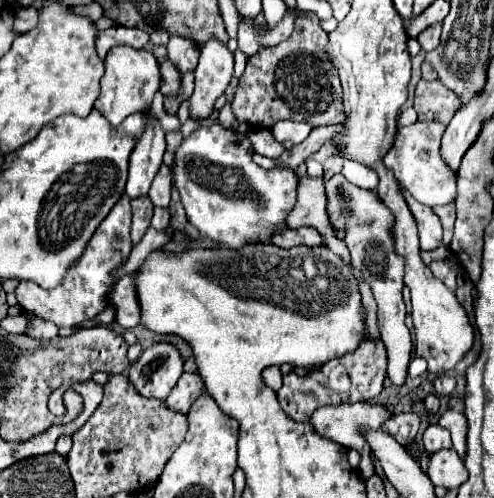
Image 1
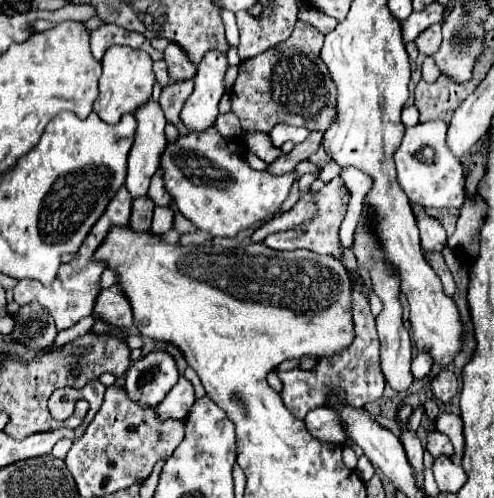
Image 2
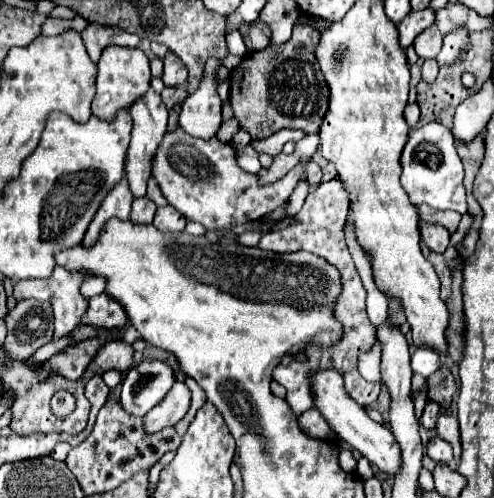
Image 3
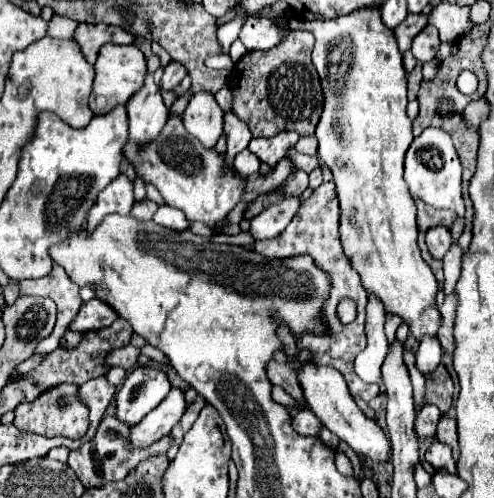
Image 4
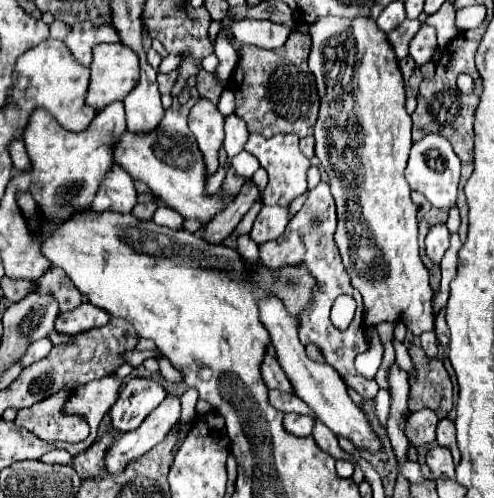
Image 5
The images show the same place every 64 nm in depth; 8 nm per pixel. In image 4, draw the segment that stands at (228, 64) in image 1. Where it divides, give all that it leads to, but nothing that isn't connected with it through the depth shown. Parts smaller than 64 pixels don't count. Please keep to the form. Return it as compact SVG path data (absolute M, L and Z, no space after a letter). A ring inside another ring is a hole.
M198 92L190 98L182 114L182 122L192 136L196 136L206 148L212 148L222 134L222 126L224 126L222 114L224 112L218 106L214 94Z

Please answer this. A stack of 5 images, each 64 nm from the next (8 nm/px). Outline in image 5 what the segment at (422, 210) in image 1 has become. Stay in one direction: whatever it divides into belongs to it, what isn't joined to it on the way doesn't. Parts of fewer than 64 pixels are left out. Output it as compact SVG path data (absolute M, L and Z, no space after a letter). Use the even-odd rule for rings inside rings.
M438 224L432 226L428 236L426 236L426 254L430 260L434 260L436 264L440 264L444 252L448 250L450 244L450 232L446 228L446 224Z

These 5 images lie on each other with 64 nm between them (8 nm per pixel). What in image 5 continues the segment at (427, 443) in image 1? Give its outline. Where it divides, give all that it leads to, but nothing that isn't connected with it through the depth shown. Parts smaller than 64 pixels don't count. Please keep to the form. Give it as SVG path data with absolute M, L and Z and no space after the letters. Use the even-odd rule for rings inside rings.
M436 446L436 448L428 450L428 454L426 454L426 464L430 466L434 478L440 478L442 474L448 476L448 478L454 478L454 476L456 476L456 474L454 474L454 462L452 462L452 456L450 456L448 448Z

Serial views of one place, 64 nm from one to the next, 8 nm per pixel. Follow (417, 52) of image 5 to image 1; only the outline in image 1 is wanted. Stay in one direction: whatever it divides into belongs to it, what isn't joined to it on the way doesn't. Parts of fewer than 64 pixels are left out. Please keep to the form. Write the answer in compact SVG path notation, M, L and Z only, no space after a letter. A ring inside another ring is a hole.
M432 24L424 32L420 32L418 42L420 42L424 52L428 52L428 50L432 50L432 48L436 48L440 44L440 32L442 32L442 24Z

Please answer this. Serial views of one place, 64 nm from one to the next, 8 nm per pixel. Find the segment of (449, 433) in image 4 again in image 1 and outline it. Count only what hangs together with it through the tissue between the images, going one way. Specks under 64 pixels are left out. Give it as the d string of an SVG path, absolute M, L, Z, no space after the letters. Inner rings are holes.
M446 410L440 420L438 420L440 426L448 428L450 434L452 434L452 442L454 442L454 450L458 452L460 458L464 458L466 454L466 430L468 430L468 422L466 422L466 416L458 410Z

